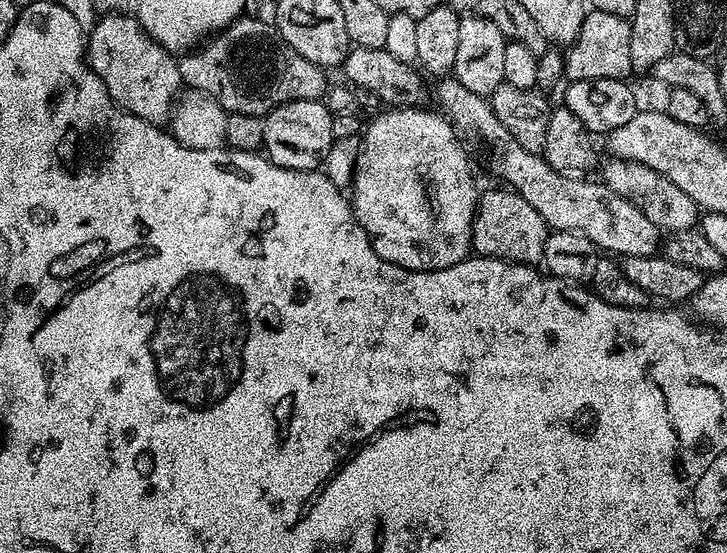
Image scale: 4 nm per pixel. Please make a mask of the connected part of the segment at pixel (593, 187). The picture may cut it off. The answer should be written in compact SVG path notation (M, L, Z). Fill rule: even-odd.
M449 74L437 79L435 84L434 100L436 96L440 103L439 111L461 137L473 136L476 140L485 140L488 143L488 148L492 151L488 164L492 167L493 174L501 176L505 180L501 181L511 191L526 198L526 202L530 202L530 206L534 206L534 210L542 214L549 229L574 229L575 232L584 233L602 252L620 258L644 257L657 253L660 231L638 207L616 195L603 182L554 170L554 166L544 161L543 155L528 152L518 146L510 130L506 130L506 126L502 126L502 122L498 122L498 118L492 113L491 103L485 97L474 94L474 90L466 90L466 86L462 86L455 75Z

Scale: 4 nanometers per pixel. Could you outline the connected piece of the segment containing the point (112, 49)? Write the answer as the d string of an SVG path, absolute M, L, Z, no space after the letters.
M104 14L95 21L86 36L86 55L94 66L94 71L102 78L112 101L117 108L124 108L129 116L136 116L145 124L164 126L172 119L172 109L182 91L180 66L177 57L168 52L154 38L144 32L135 16L123 14Z

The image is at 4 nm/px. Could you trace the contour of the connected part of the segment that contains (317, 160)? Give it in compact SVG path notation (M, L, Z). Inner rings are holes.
M323 99L286 102L263 117L263 151L269 160L279 168L289 168L299 172L315 172L323 165L332 145L333 113Z

